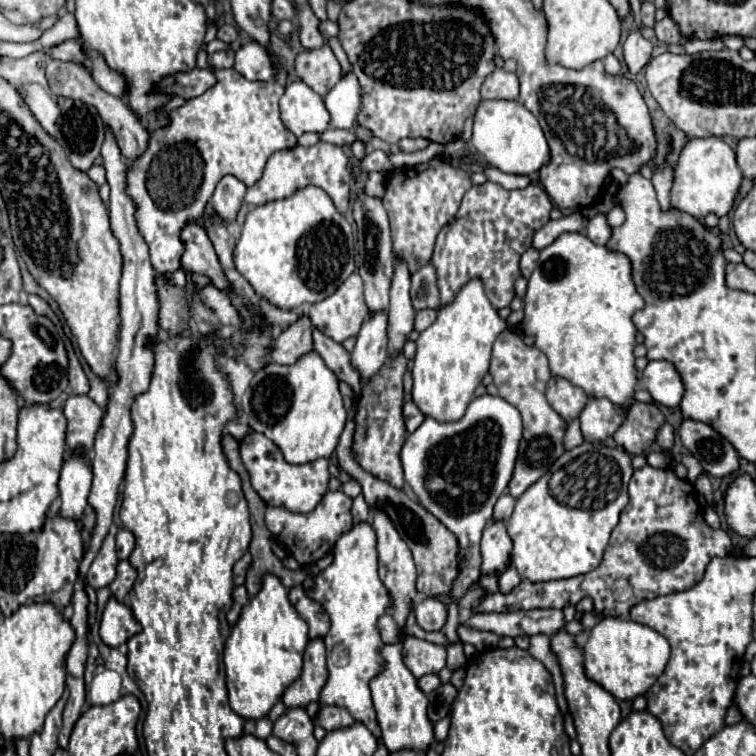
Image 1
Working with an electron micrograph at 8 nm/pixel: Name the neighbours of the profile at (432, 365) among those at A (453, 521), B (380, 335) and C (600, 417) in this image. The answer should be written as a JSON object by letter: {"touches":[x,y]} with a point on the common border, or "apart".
{"A":{"touches":[452,420]},"B":"apart","C":"apart"}

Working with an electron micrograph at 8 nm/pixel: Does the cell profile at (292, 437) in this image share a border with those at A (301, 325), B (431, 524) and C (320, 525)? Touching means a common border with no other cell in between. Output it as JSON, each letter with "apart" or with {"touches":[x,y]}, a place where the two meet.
{"A":{"touches":[293,363]},"B":{"touches":[341,433]},"C":"apart"}

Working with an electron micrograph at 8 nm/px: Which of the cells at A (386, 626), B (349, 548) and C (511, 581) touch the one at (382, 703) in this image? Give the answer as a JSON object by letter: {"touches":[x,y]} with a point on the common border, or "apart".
{"A":{"touches":[391,642]},"B":{"touches":[371,693]},"C":"apart"}

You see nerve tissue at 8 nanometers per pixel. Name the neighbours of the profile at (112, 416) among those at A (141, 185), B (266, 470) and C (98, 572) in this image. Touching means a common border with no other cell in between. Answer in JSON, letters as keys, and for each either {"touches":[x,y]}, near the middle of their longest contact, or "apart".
{"A":{"touches":[136,220]},"B":"apart","C":{"touches":[97,551]}}

